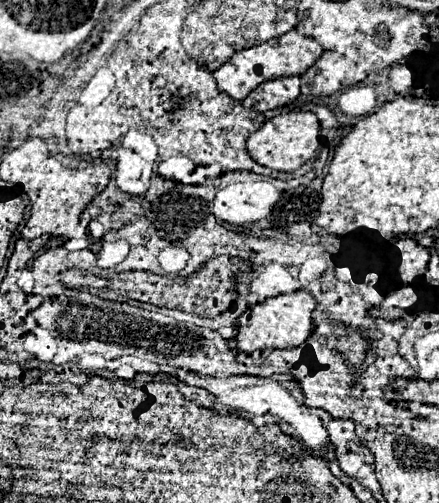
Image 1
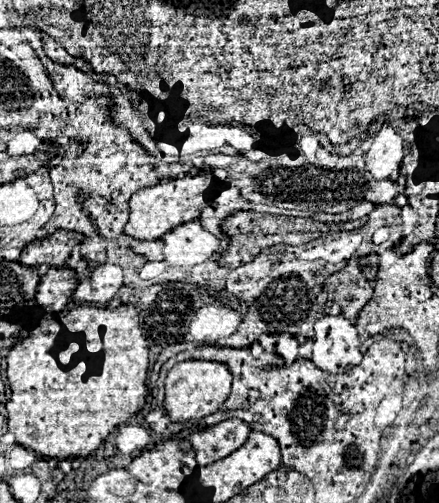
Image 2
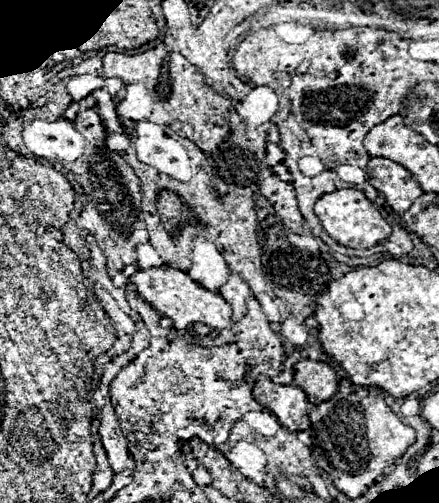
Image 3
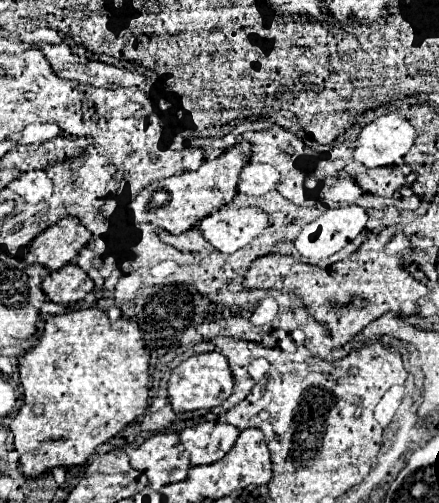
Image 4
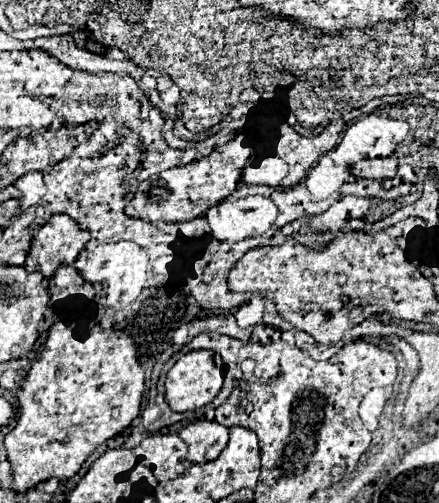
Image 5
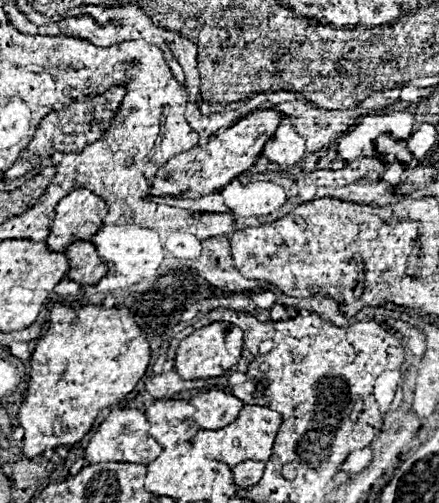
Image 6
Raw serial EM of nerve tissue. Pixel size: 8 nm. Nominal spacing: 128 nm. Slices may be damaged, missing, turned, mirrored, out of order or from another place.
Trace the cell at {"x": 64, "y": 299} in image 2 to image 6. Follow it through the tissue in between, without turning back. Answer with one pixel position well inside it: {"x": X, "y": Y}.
{"x": 87, "y": 267}

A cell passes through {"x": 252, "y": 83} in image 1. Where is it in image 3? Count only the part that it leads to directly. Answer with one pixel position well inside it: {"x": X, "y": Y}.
{"x": 393, "y": 138}

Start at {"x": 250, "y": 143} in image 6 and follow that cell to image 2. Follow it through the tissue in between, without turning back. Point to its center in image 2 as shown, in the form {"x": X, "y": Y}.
{"x": 153, "y": 211}

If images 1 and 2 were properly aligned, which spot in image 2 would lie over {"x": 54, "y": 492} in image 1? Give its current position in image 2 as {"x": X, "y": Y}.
{"x": 359, "y": 5}

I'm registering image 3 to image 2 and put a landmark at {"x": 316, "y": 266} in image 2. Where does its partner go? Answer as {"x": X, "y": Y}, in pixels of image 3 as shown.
{"x": 190, "y": 155}

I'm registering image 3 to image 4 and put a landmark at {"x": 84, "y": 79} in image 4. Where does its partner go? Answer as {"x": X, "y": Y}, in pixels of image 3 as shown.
{"x": 117, "y": 445}

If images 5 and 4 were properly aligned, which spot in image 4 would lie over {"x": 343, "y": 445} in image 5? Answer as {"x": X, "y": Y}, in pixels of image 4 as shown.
{"x": 354, "y": 445}

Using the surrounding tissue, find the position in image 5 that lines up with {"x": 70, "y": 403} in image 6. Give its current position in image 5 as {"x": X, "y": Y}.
{"x": 58, "y": 436}

